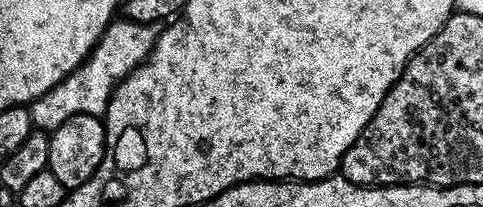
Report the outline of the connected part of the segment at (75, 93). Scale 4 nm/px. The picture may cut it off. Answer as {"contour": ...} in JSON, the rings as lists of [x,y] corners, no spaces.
{"contour":[[[113,19],[105,27],[91,53],[76,67],[57,87],[45,91],[36,101],[32,101],[31,124],[36,129],[50,131],[61,127],[65,119],[73,115],[93,115],[102,118],[107,112],[107,104],[111,92],[129,74],[146,61],[153,51],[156,39],[159,38],[159,29],[154,24],[126,19]]]}

